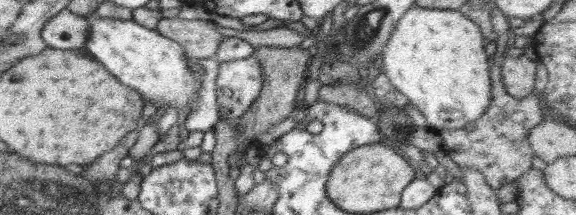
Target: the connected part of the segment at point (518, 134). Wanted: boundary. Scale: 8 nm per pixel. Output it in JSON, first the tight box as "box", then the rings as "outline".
{"box":[442,54,545,189],"outline":[[[495,54],[490,66],[491,104],[485,112],[474,121],[458,129],[443,129],[442,150],[450,156],[458,166],[478,170],[484,175],[486,183],[495,189],[509,184],[522,174],[529,172],[534,152],[528,141],[528,132],[537,124],[545,122],[543,103],[538,93],[529,94],[525,98],[516,98],[507,93],[502,81],[500,66],[506,54]]]}

